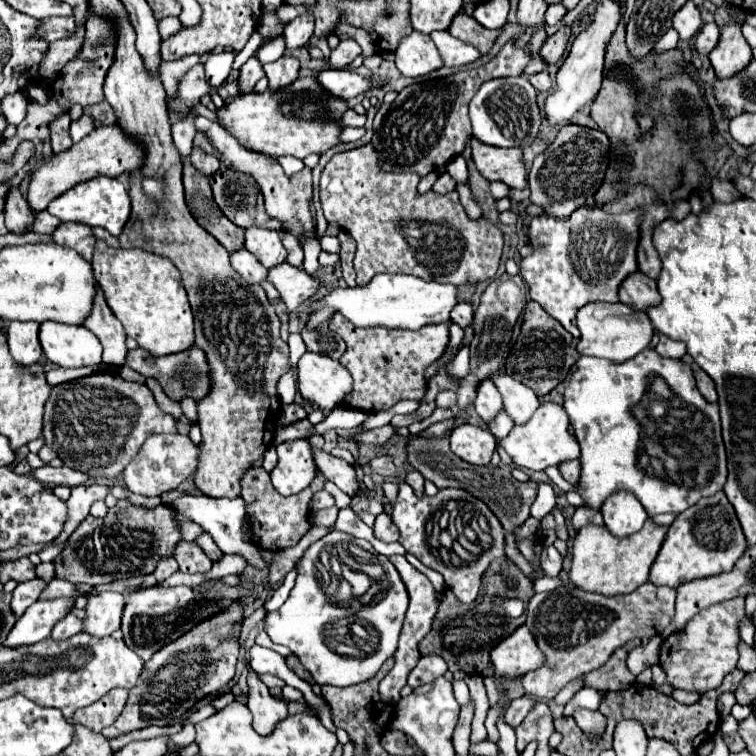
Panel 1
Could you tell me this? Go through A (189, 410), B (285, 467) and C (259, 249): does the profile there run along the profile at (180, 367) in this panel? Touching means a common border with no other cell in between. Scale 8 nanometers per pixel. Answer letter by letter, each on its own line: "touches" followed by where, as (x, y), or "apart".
A: touches (188, 396)
B: apart
C: apart

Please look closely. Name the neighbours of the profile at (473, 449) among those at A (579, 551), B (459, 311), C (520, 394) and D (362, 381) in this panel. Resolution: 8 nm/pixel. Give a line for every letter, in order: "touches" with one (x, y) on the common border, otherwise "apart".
A: apart
B: apart
C: apart
D: apart

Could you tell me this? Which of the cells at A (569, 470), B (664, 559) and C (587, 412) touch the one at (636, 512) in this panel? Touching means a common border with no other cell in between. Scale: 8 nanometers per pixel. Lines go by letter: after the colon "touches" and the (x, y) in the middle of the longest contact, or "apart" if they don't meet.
A: apart
B: apart
C: touches (632, 495)

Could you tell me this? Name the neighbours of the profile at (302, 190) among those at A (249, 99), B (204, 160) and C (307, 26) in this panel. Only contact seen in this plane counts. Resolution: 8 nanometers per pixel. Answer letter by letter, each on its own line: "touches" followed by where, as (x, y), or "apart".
A: touches (243, 145)
B: touches (220, 160)
C: apart

